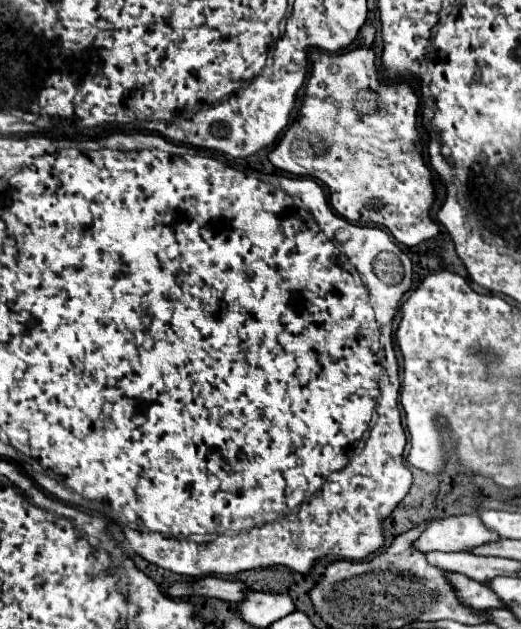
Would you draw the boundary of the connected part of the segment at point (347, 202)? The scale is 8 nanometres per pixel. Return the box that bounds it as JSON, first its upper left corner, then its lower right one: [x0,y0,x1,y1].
[269,47,439,247]

